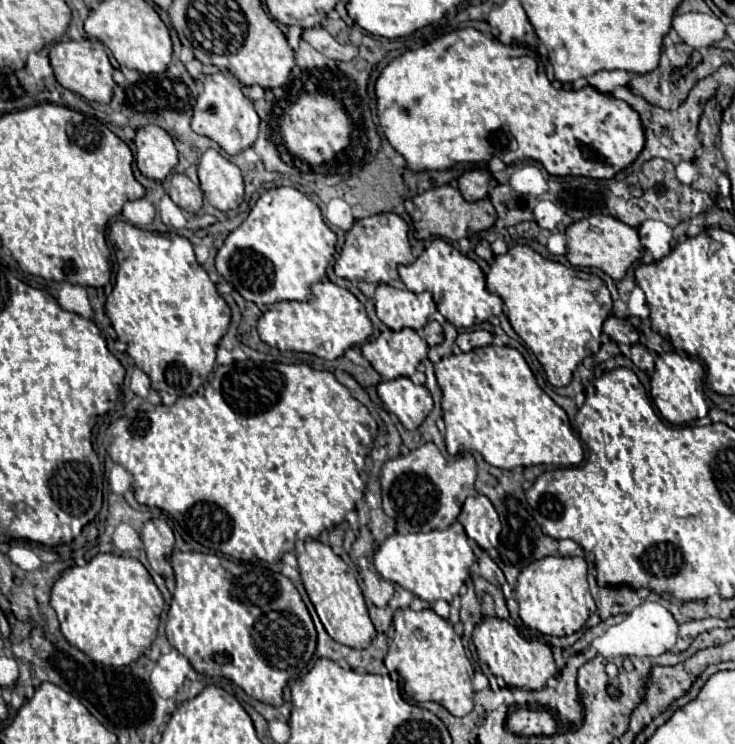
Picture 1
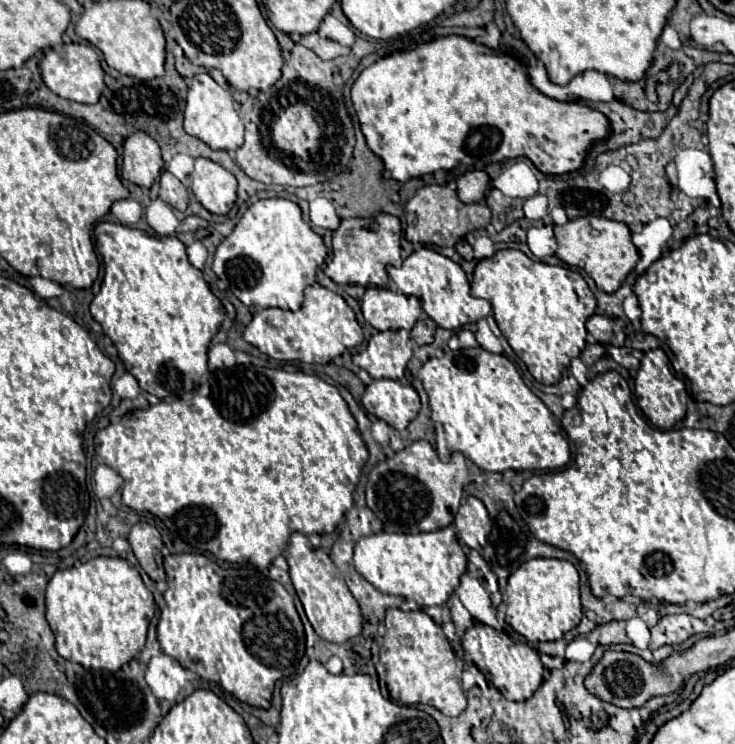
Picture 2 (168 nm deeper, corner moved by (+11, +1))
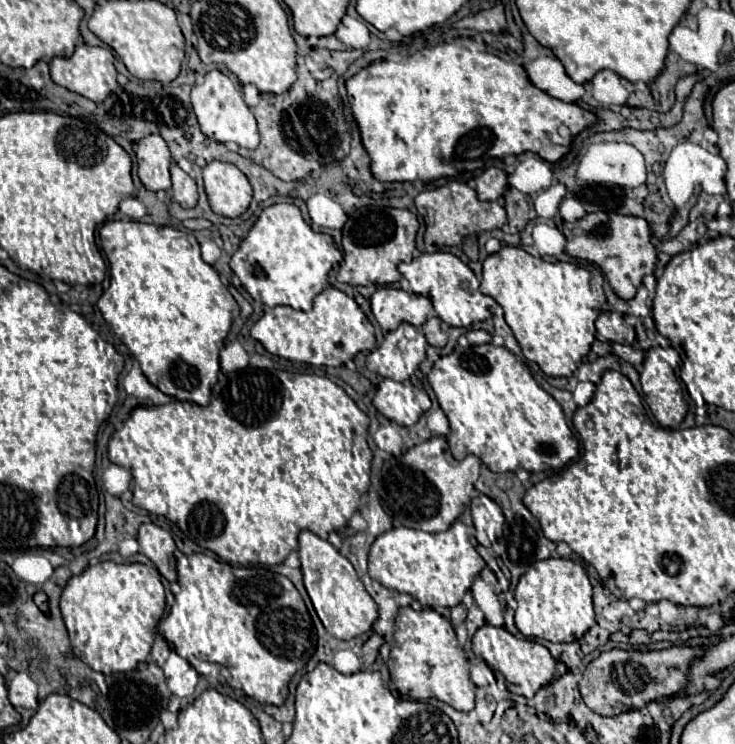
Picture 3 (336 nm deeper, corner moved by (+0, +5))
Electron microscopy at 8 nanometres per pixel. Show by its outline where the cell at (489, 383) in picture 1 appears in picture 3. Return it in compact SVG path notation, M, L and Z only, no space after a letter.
M491 343L467 349L455 347L451 355L439 357L435 361L427 379L437 395L443 413L451 423L451 435L447 437L447 443L455 459L463 459L465 455L473 453L495 473L517 469L539 473L545 469L561 469L577 457L579 441L567 425L561 405L537 385L527 365L517 359L507 347L495 347Z

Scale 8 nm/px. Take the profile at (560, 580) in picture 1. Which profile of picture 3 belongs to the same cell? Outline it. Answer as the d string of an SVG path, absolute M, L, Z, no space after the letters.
M543 559L519 579L515 589L515 625L525 637L547 639L553 643L577 641L595 623L591 603L591 583L581 563L571 559Z

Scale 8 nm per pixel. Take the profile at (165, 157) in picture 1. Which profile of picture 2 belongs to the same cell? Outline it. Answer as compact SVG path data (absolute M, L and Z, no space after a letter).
M144 131L132 133L124 143L124 163L122 177L140 187L150 187L160 175L164 159L160 155L160 145Z

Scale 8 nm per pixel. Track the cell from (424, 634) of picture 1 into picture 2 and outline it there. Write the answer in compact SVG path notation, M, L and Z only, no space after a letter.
M422 609L386 611L386 635L380 642L379 662L375 667L381 687L385 683L389 697L400 705L426 703L450 717L456 717L466 709L466 695L460 683L462 667L442 633L442 627Z

